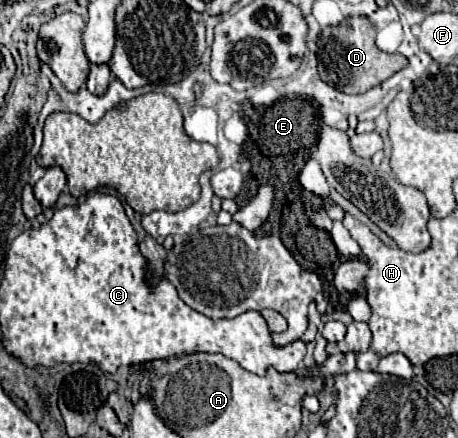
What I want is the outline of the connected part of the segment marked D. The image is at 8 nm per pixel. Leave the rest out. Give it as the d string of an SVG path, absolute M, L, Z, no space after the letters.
M353 16L337 26L321 30L317 46L319 46L317 60L321 80L345 94L367 92L369 88L385 82L389 76L407 66L405 56L387 54L375 46L375 26L365 16Z

